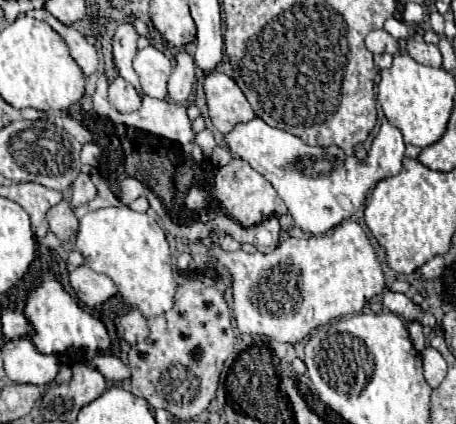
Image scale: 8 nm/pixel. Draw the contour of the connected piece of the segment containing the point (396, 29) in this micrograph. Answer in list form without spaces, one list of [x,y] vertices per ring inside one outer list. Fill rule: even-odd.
[[[389,18],[389,20],[385,22],[385,30],[387,30],[393,38],[409,38],[414,36],[416,32],[423,36],[425,33],[422,28],[417,27],[411,29],[405,22],[399,22],[399,20],[395,20],[395,18]]]

